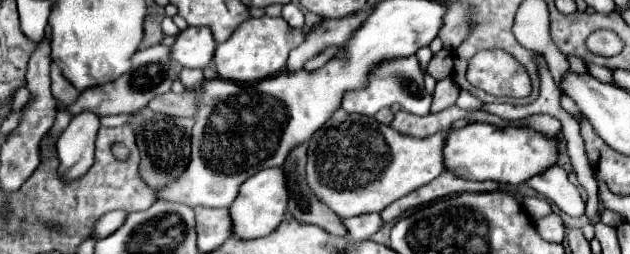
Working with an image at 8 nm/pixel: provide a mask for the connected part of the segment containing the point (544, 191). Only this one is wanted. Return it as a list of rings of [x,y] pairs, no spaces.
[[[553,166],[545,174],[533,176],[531,180],[527,180],[527,184],[533,190],[537,190],[541,196],[555,202],[561,212],[565,212],[569,216],[585,214],[585,202],[583,202],[581,194],[578,188],[567,180],[567,172],[561,166]]]

